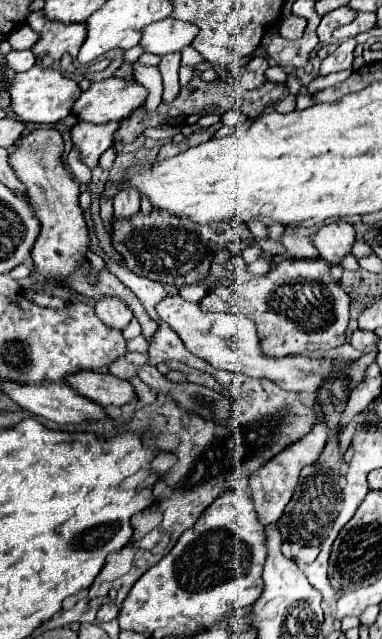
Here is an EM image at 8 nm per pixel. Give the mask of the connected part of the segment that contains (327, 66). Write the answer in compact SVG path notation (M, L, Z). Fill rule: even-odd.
M349 38L349 40L345 40L345 42L341 42L341 44L337 46L337 50L335 50L333 54L329 54L329 56L321 62L321 66L319 66L319 76L327 76L327 74L331 74L331 72L339 72L339 70L351 68L355 46L357 46L355 38Z

